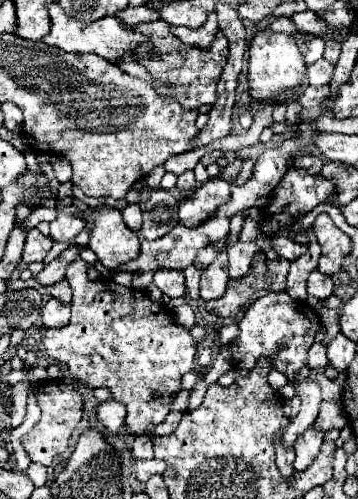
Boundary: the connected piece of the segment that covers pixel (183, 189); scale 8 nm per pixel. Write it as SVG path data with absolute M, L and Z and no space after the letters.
M185 171L183 175L179 175L179 179L177 179L177 189L179 189L179 193L181 195L189 195L193 189L195 189L195 175L193 175L193 171Z

